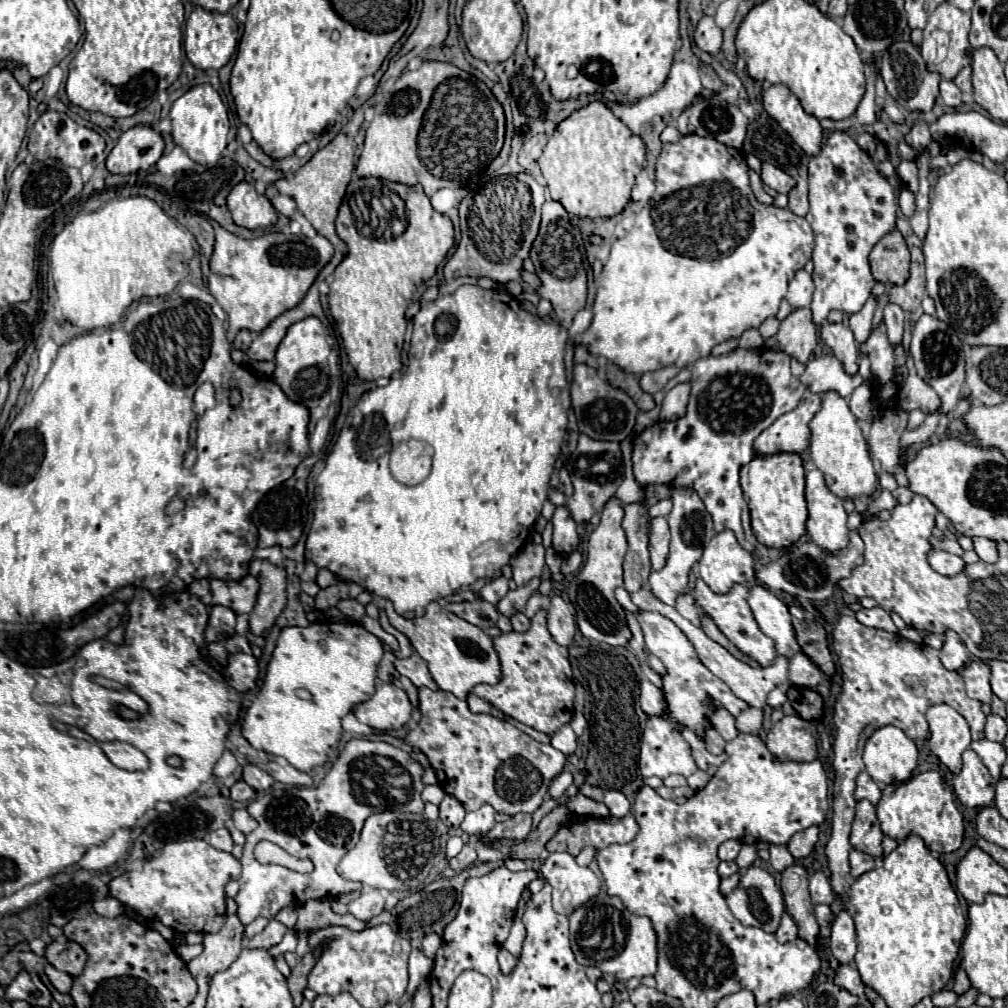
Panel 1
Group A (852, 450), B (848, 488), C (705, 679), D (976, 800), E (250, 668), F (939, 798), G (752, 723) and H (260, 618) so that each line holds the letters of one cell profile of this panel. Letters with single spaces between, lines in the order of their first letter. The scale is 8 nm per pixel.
A B
C
D
E
F
G
H

